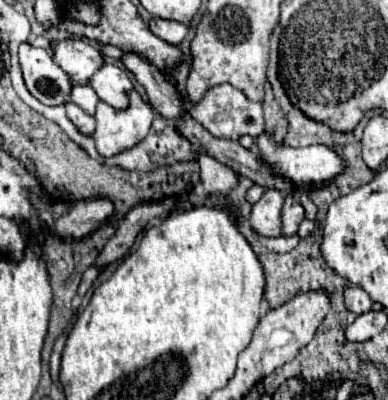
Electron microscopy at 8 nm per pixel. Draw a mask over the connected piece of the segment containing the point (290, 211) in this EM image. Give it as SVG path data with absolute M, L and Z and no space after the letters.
M286 195L284 209L282 209L282 235L296 235L300 223L306 219L304 207L292 199L292 195Z

